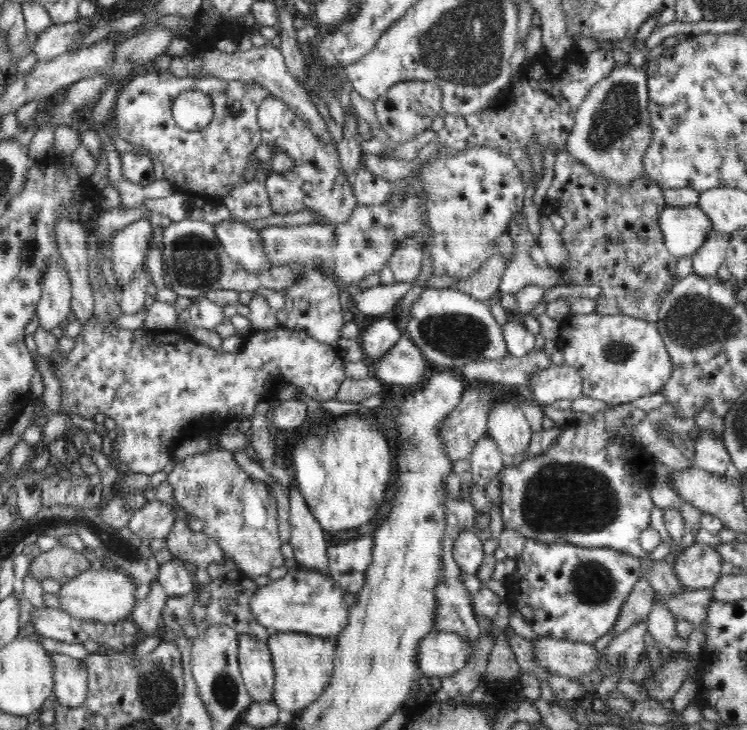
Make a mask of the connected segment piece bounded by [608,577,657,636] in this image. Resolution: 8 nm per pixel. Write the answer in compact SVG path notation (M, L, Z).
M646 577L641 578L632 588L632 592L628 594L628 598L622 604L620 616L614 624L614 628L608 633L615 633L617 636L629 629L632 624L646 621L647 616L652 610L654 596L657 592L650 585Z

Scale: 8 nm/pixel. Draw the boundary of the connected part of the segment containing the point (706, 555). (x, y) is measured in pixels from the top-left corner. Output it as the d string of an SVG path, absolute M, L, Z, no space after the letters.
M695 542L680 552L674 571L678 581L693 591L714 586L727 571L727 566L714 545Z

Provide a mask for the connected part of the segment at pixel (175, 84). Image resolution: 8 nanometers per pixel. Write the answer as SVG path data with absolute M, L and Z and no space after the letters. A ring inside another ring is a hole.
M163 69L160 70L154 70L151 73L140 75L137 77L133 77L130 80L127 80L125 83L122 83L120 86L120 95L117 96L117 107L115 112L115 120L117 121L117 128L119 132L119 136L122 138L122 140L126 140L126 142L129 142L130 144L134 145L139 150L142 150L146 154L148 154L154 162L161 164L162 168L164 170L165 179L170 181L172 183L173 192L178 193L189 193L189 194L198 194L202 195L204 197L209 198L224 198L236 185L239 185L240 183L247 183L248 181L260 181L263 184L265 184L265 180L267 179L267 173L257 171L256 175L252 176L250 179L244 179L242 174L247 169L249 164L251 162L254 162L254 158L252 158L252 155L256 148L262 144L263 140L259 133L258 124L257 124L257 109L261 105L264 100L268 99L268 96L271 96L271 92L264 88L262 85L256 83L256 81L242 81L242 80L233 80L233 81L227 81L222 80L216 77L201 77L201 78L190 78L190 77L184 77L180 78L177 76L174 76L170 72L166 72ZM188 90L198 90L200 92L203 92L206 94L206 96L210 97L210 100L213 102L213 117L212 120L209 122L208 126L206 128L202 128L202 130L197 130L194 133L188 133L184 132L183 128L180 128L173 119L173 114L171 113L171 107L173 106L174 100L176 100L176 96L178 94L182 94L182 92L188 92Z

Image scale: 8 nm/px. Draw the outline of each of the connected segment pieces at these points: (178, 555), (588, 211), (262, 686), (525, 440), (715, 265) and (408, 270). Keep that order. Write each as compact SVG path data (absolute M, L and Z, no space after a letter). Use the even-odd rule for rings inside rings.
M182 519L174 521L166 536L166 547L173 558L191 562L197 567L207 568L210 564L224 565L224 551L213 539L203 532L194 532Z
M568 151L556 154L554 170L543 202L565 220L559 235L567 254L560 269L566 286L600 286L597 313L625 314L654 323L661 301L676 282L673 270L678 260L667 249L658 224L658 216L666 208L664 188L648 176L640 176L628 186L615 186L594 176Z
M250 634L238 637L238 663L247 691L255 702L273 701L275 674L268 644Z
M496 402L488 419L488 436L503 453L512 457L527 450L533 431L520 408L509 402Z
M711 229L704 244L694 252L693 273L702 278L717 276L718 269L726 262L729 238Z
M404 238L398 250L392 252L388 264L398 282L414 282L420 274L420 264L424 258L419 240Z

